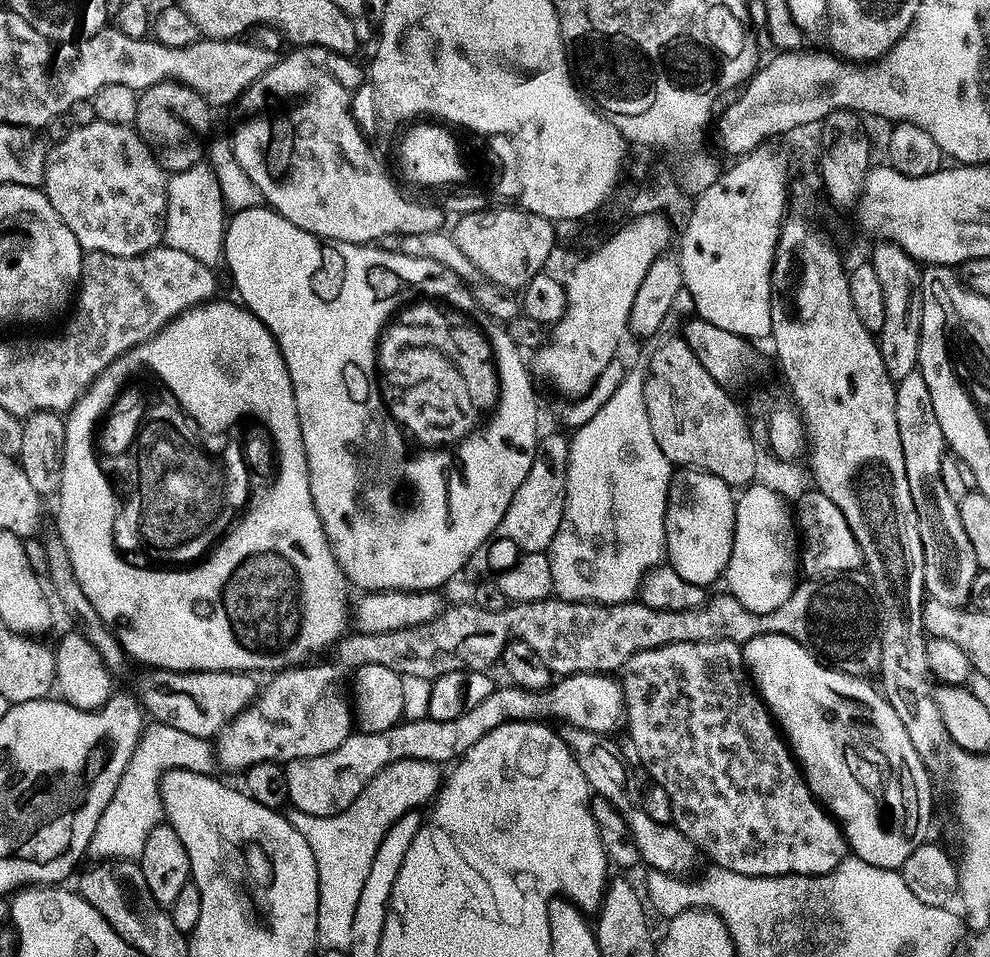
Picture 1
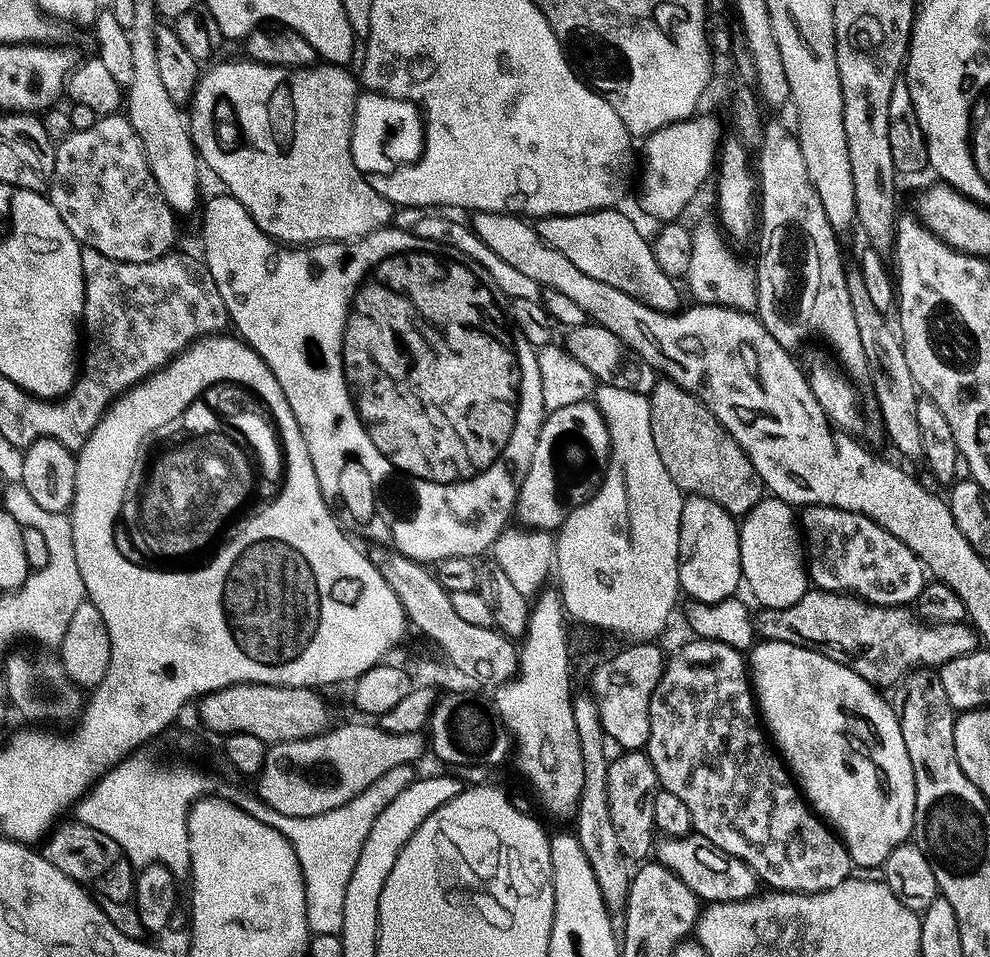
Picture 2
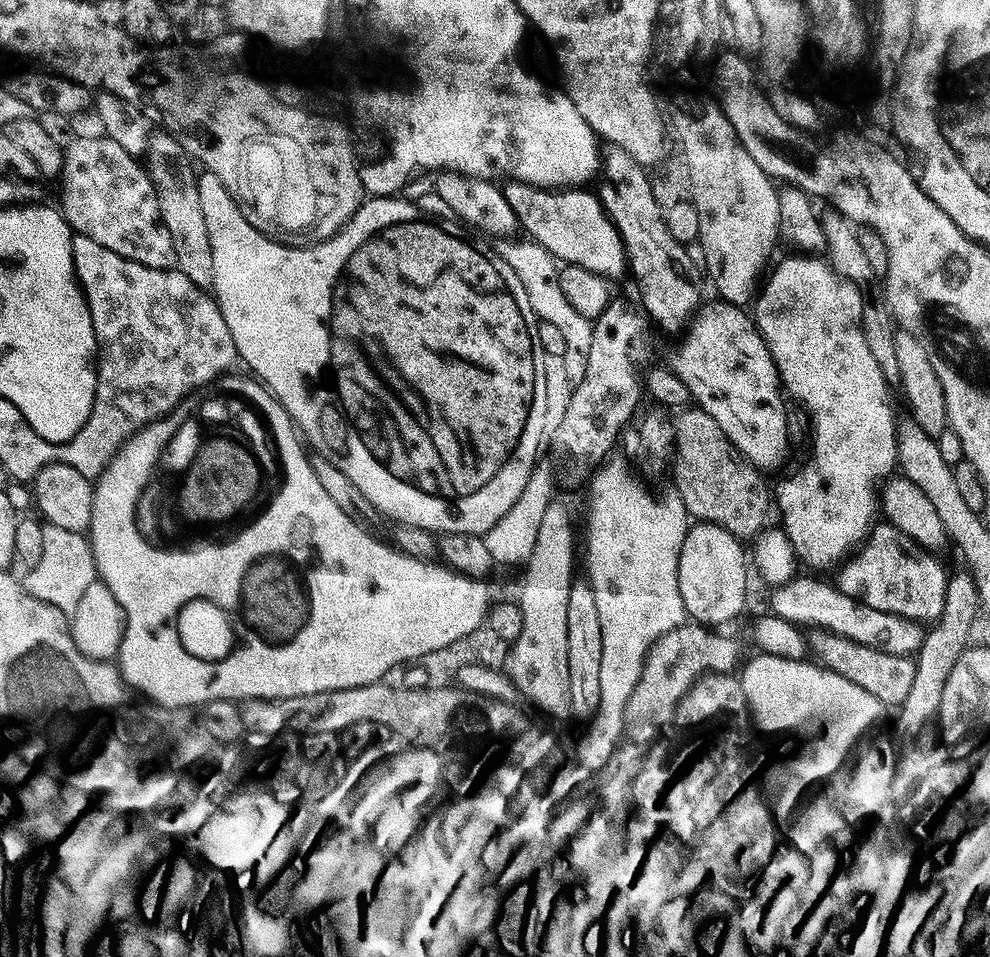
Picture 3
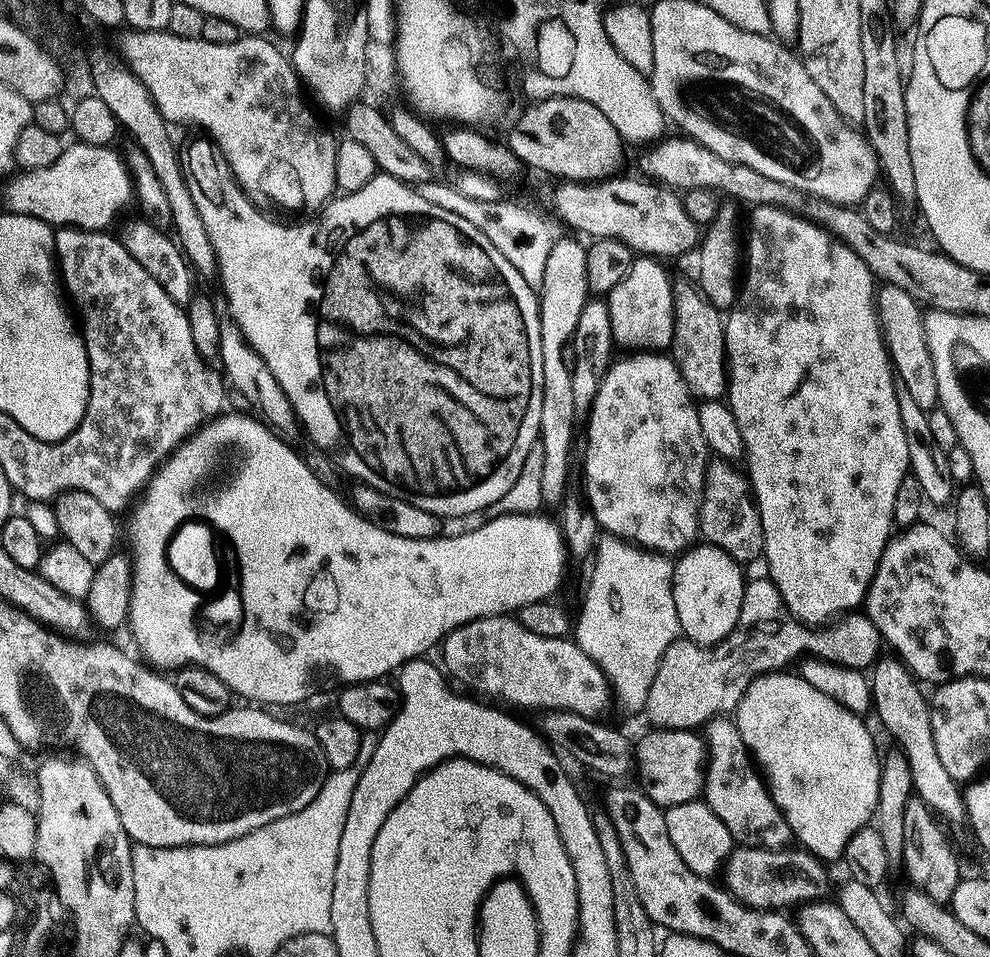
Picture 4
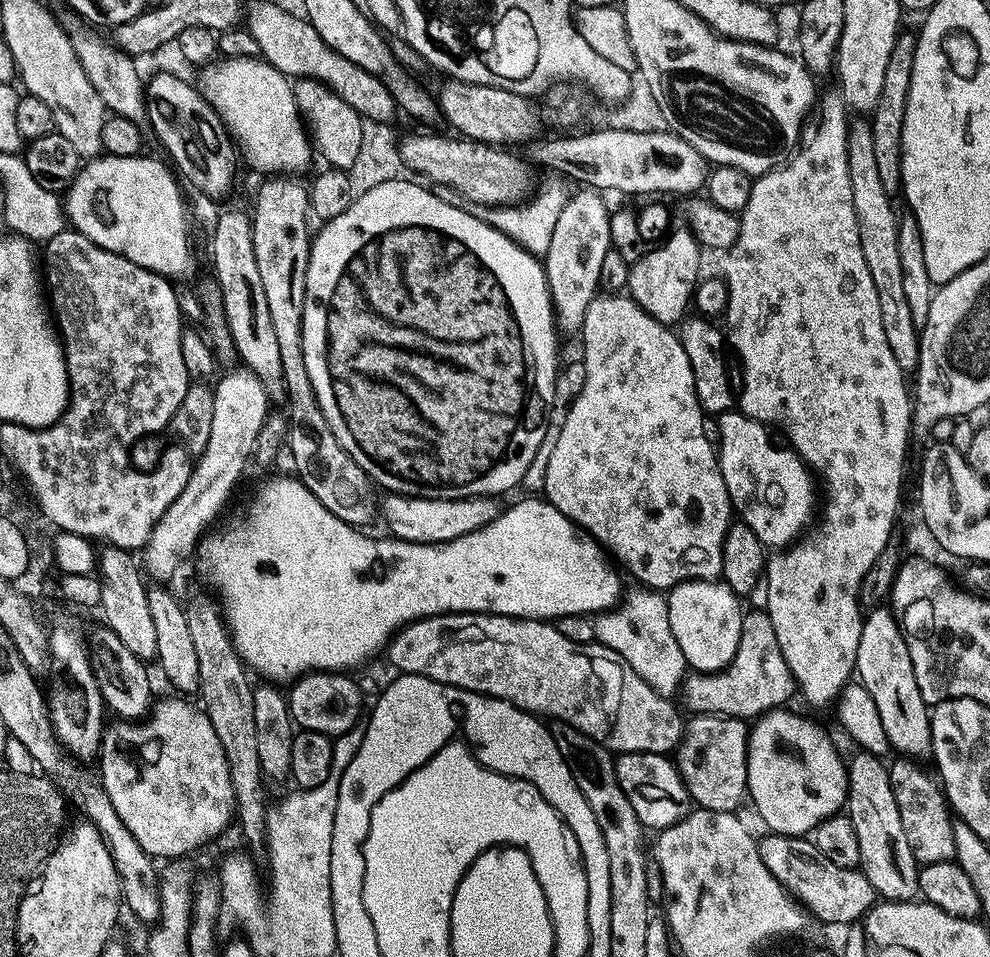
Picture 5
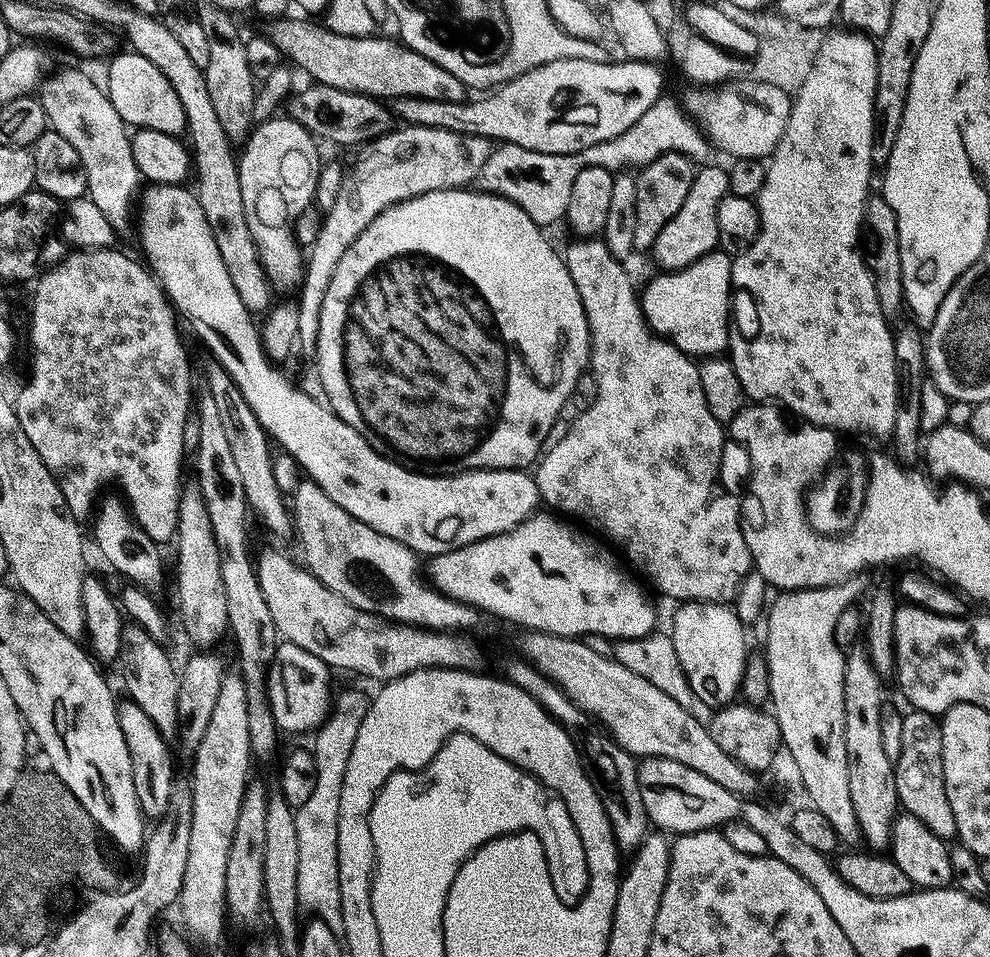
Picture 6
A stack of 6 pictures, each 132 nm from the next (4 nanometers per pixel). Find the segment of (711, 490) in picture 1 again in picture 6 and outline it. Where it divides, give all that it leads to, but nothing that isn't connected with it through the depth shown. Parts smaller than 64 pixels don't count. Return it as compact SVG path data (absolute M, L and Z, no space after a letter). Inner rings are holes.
M684 602L672 620L670 639L678 650L678 662L688 676L690 686L706 706L714 710L727 708L741 695L744 671L748 668L748 636L746 626L726 604Z

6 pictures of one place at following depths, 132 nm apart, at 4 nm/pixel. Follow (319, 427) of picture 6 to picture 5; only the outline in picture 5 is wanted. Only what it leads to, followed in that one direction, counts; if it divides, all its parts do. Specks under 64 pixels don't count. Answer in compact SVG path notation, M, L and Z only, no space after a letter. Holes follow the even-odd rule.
M388 494L382 500L382 520L392 527L391 535L398 540L405 540L411 544L449 544L463 536L474 534L482 530L490 522L494 522L500 516L502 508L492 498L479 500L419 500L413 496L398 496Z

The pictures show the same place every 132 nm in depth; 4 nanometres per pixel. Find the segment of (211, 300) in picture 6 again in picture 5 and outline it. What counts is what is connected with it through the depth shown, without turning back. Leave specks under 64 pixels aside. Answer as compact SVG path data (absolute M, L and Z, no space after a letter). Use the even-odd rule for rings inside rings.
M104 154L97 159L89 159L81 167L80 173L76 175L76 180L66 193L68 223L75 231L82 233L86 238L90 238L90 242L94 242L94 246L102 246L102 250L110 250L110 254L118 254L122 258L134 262L134 266L142 266L146 270L164 276L165 279L173 282L188 280L196 272L196 252L192 249L192 224L188 221L188 204L184 201L183 190L180 189L181 181L178 179L177 173L167 163L164 165L162 161L155 160L154 157L148 155L139 155L134 158L118 158L117 156Z

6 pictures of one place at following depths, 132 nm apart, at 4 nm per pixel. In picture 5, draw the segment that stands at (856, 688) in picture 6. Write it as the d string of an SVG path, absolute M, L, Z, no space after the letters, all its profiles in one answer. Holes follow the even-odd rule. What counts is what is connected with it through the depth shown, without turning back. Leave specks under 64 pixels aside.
M865 752L856 755L849 763L846 810L858 833L861 871L883 901L913 902L920 896L921 867L907 841L898 800L894 796L891 771L881 757Z

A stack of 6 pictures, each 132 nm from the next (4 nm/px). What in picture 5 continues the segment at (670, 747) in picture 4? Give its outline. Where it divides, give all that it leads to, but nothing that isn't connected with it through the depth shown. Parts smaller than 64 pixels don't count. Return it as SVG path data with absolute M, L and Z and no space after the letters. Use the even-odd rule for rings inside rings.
M693 715L687 721L684 741L674 756L674 763L679 768L693 805L697 809L705 808L711 812L739 813L748 796L748 738L750 728L743 720L732 720L729 716Z

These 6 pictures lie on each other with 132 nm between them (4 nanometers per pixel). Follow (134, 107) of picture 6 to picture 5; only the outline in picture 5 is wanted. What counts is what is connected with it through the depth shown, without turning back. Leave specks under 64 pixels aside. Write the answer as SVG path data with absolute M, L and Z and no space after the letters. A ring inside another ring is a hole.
M164 72L161 76L149 79L146 84L148 97L148 121L150 128L156 131L160 144L172 155L171 163L178 169L179 175L185 181L189 180L200 192L208 196L224 196L232 188L232 179L236 176L236 160L238 164L238 152L234 147L234 141L224 123L220 121L220 115L208 105L204 95L197 87L187 84L180 76L171 76Z

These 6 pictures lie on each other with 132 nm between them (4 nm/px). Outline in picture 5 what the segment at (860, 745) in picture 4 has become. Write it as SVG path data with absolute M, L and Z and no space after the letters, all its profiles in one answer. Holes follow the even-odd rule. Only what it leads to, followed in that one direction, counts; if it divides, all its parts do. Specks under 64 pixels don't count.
M777 710L775 712L765 712L759 720L751 725L750 735L748 738L748 796L756 803L756 812L764 819L764 824L768 827L769 833L778 836L798 836L807 837L809 834L815 833L816 827L823 820L828 820L831 816L839 816L845 811L848 803L848 771L849 765L846 760L840 757L840 752L836 749L836 744L815 724L812 720L807 720L804 716L799 716L796 712L788 712L789 710Z

